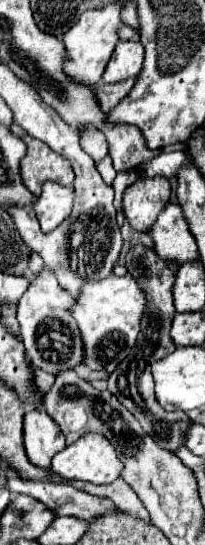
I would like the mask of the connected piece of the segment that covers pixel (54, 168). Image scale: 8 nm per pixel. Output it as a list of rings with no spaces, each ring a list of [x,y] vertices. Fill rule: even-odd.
[[[24,136],[22,138],[28,146],[26,156],[22,158],[22,178],[26,188],[38,196],[38,192],[42,192],[42,184],[46,180],[54,180],[62,186],[70,186],[74,182],[74,170],[70,166],[70,162],[56,154],[54,150],[50,150],[46,144],[42,144],[36,138]]]

